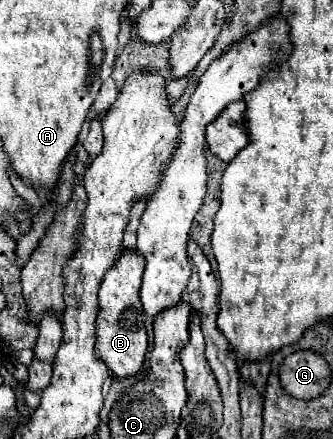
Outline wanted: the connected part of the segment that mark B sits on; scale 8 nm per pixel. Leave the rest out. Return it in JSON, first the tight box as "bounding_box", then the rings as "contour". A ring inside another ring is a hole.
{"bounding_box":[95,251,147,379],"contour":[[[123,251],[119,261],[105,275],[99,289],[99,315],[97,315],[97,343],[95,353],[107,365],[115,379],[127,379],[143,369],[147,353],[147,331],[143,323],[143,307],[139,301],[141,275],[145,259],[137,251]]]}

